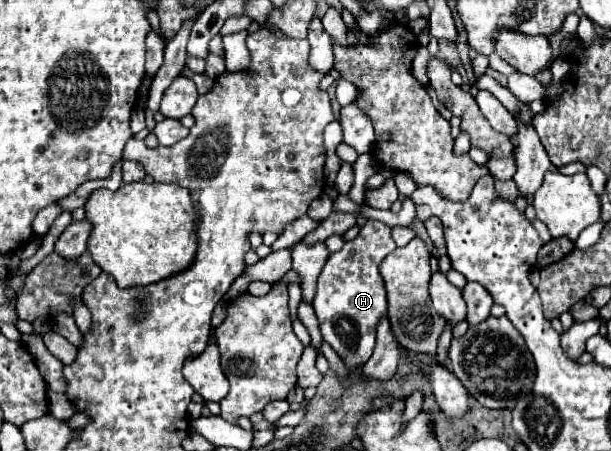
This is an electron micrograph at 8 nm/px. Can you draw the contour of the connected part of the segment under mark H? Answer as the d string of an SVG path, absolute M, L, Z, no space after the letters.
M366 221L354 241L344 243L338 253L328 257L324 271L316 283L316 295L312 307L316 311L320 331L324 341L332 345L332 349L354 367L358 363L366 363L372 355L376 341L376 321L380 315L386 315L386 287L380 277L380 261L396 249L396 243L390 237L390 227L380 221Z

